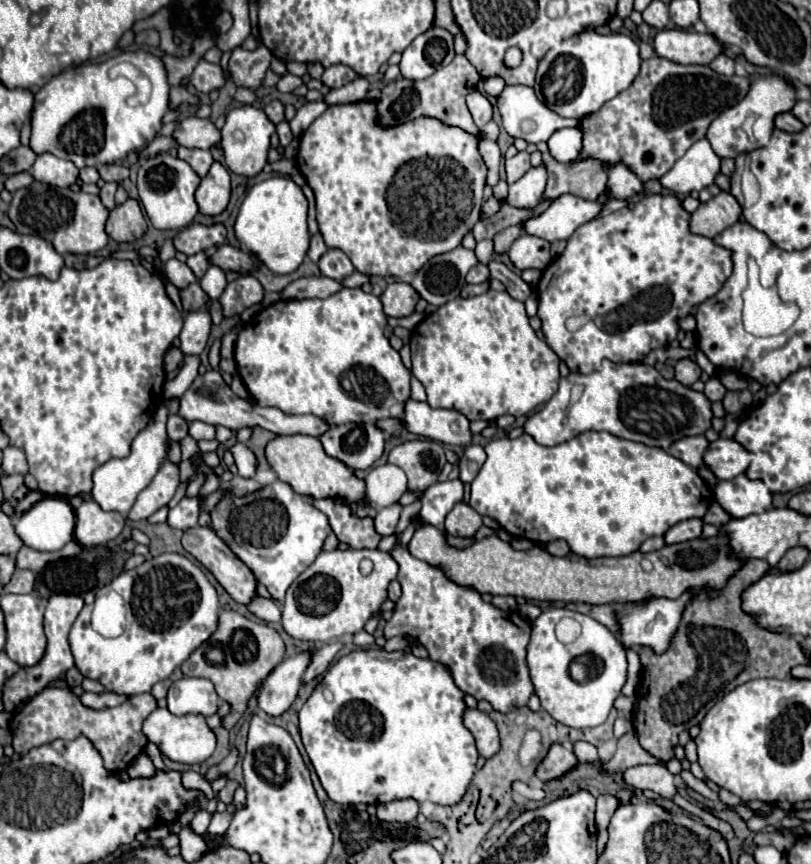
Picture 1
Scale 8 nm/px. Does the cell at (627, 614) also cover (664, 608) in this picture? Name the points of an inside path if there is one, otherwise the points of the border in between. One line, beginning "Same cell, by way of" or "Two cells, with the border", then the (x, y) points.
Same cell, by way of (652, 607)

